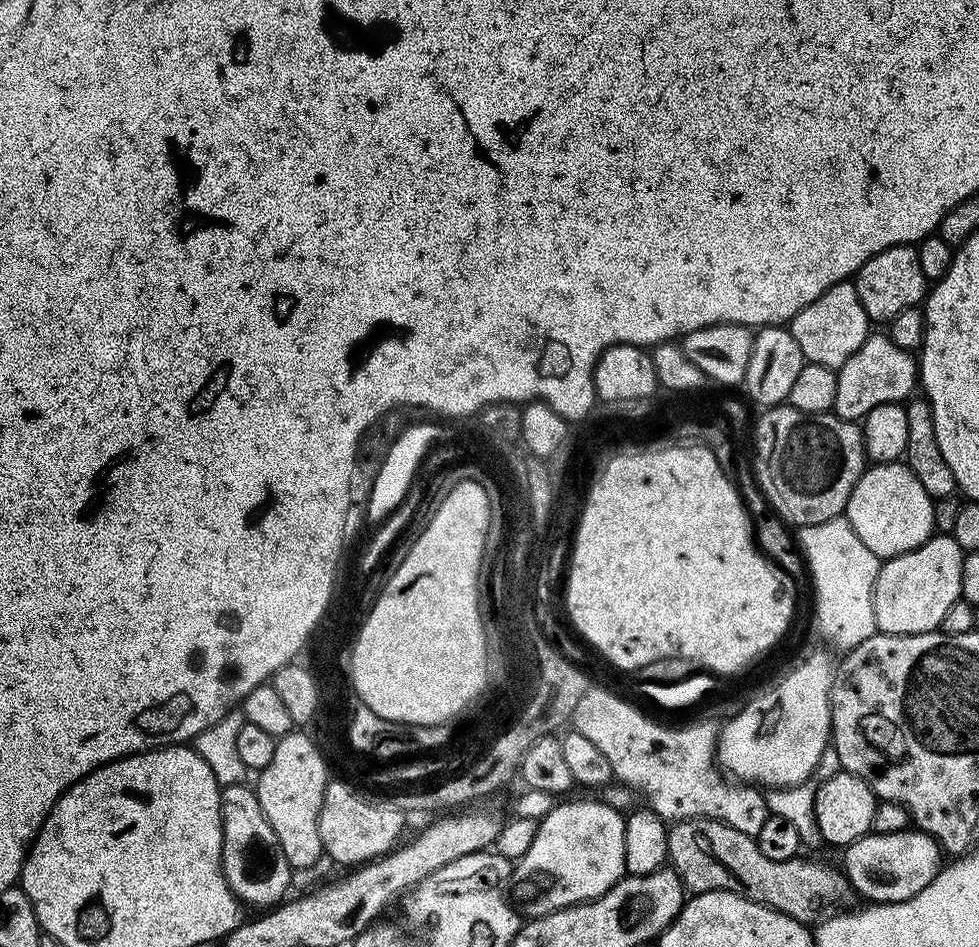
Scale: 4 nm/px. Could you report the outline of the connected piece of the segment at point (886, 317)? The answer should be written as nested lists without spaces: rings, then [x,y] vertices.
[[[911,244],[890,246],[867,260],[854,277],[858,298],[866,310],[869,321],[890,322],[902,310],[915,308],[925,299],[930,281],[922,272],[917,249]]]

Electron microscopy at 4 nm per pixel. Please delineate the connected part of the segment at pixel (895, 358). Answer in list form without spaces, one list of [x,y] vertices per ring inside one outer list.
[[[872,334],[869,335],[866,342],[862,342],[862,346],[858,346],[858,350],[854,350],[854,354],[850,354],[850,358],[846,358],[844,365],[836,372],[836,393],[834,394],[832,412],[839,420],[855,420],[860,422],[863,421],[870,410],[874,410],[874,406],[899,404],[907,401],[913,395],[911,392],[917,391],[917,388],[917,357],[913,353],[902,350],[902,346],[894,346],[894,342],[887,334],[880,334],[880,336]]]

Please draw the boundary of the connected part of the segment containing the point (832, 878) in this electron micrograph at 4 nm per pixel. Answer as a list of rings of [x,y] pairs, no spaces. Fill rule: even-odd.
[[[701,818],[675,821],[668,830],[668,859],[689,893],[733,892],[809,926],[832,916],[837,910],[851,905],[848,903],[854,900],[852,885],[839,867],[831,868],[828,864],[819,864],[816,860],[802,860],[803,858],[788,861],[766,858],[753,837],[734,830],[734,826],[723,824],[721,820]]]

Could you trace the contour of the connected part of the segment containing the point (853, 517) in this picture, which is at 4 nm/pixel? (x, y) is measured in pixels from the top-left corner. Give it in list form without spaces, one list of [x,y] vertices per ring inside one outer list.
[[[907,463],[872,464],[865,467],[850,494],[846,519],[854,534],[858,534],[876,556],[900,556],[921,547],[933,535],[933,503]]]

